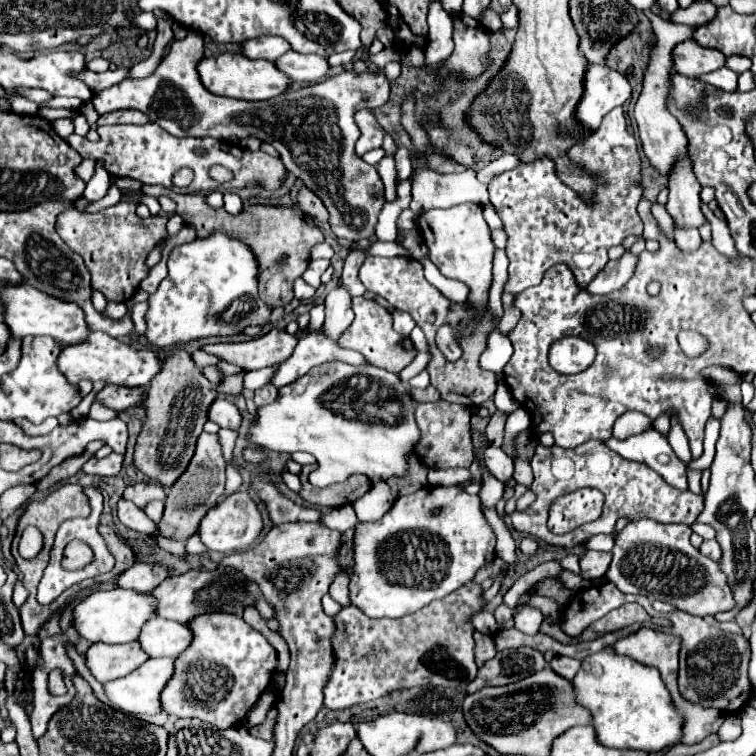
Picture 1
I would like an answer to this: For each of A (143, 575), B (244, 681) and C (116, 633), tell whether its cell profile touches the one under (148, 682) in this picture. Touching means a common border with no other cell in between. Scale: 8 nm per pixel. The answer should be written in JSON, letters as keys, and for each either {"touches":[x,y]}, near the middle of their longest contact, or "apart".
{"A":"apart","B":{"touches":[164,685]},"C":"apart"}

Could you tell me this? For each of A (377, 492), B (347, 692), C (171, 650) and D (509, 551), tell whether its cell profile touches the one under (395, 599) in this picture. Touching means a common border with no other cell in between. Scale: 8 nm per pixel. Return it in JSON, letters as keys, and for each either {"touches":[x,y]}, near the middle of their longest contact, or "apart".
{"A":{"touches":[381,516]},"B":{"touches":[407,614]},"C":"apart","D":{"touches":[491,527]}}

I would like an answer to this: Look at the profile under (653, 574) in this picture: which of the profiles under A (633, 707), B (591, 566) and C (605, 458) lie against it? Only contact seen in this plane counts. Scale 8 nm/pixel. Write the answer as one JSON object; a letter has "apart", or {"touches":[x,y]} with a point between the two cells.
{"A":"apart","B":{"touches":[609,564]},"C":{"touches":[661,523]}}

